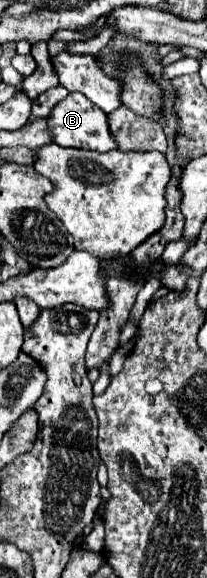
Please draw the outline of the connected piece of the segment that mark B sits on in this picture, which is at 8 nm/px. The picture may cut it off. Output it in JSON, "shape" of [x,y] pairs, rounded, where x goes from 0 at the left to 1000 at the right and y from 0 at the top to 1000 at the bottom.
{"shape":[[[329,161],[329,171],[271,178],[222,202],[232,223],[251,230],[251,244],[300,254],[377,254],[377,258],[444,258],[444,261],[531,261],[560,258],[560,244],[531,234],[512,196],[473,189],[415,164],[396,161]]]}

